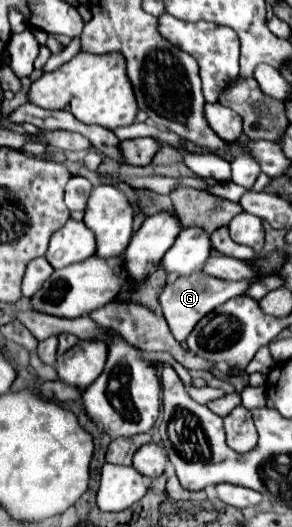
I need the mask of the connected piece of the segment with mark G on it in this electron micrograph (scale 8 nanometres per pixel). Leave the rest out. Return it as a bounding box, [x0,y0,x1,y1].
[160,272,252,342]

